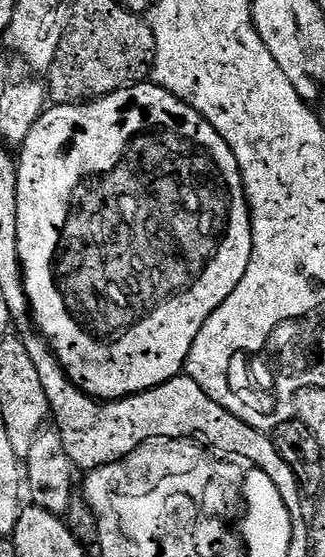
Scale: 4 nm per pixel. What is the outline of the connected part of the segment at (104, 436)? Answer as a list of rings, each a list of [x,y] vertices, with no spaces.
[[[182,373],[150,391],[137,392],[115,402],[102,402],[93,398],[77,385],[50,386],[48,396],[53,419],[60,427],[58,430],[68,436],[70,459],[78,470],[86,473],[132,454],[142,439],[143,442],[149,441],[154,435],[163,435],[167,439],[183,431],[179,439],[186,442],[188,435],[207,430],[207,423],[215,423],[215,419],[234,419],[236,415],[212,398],[202,385],[198,378]]]

